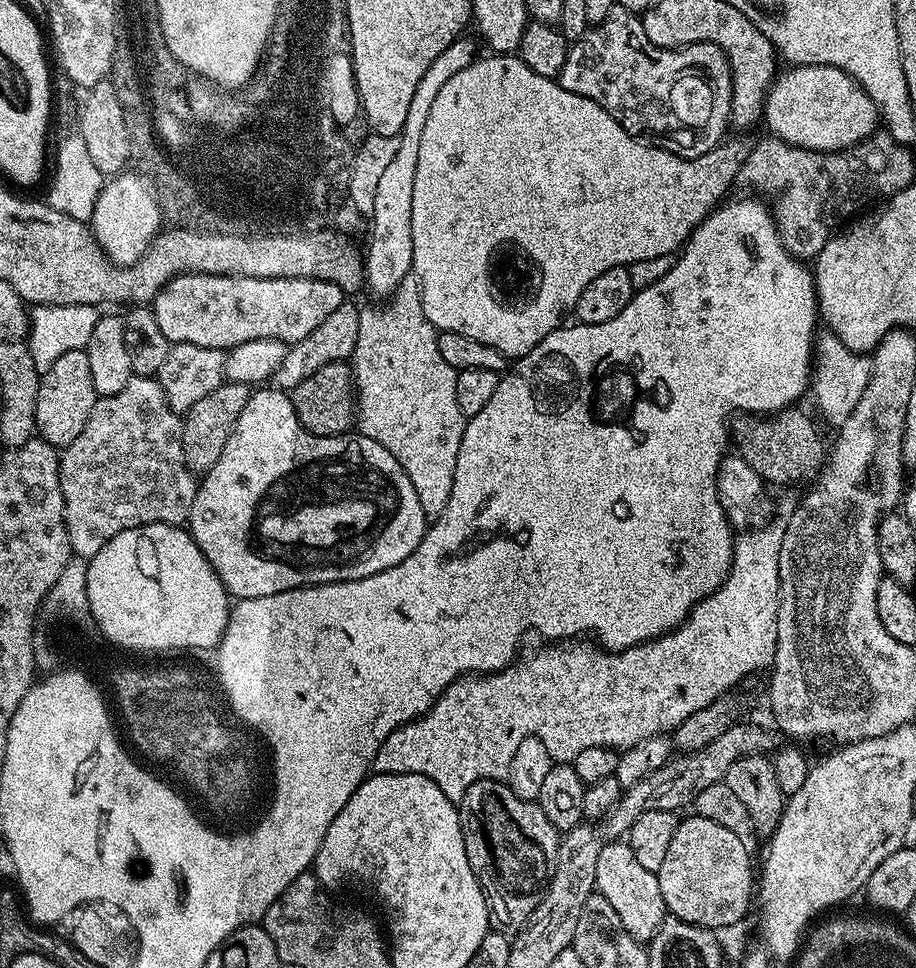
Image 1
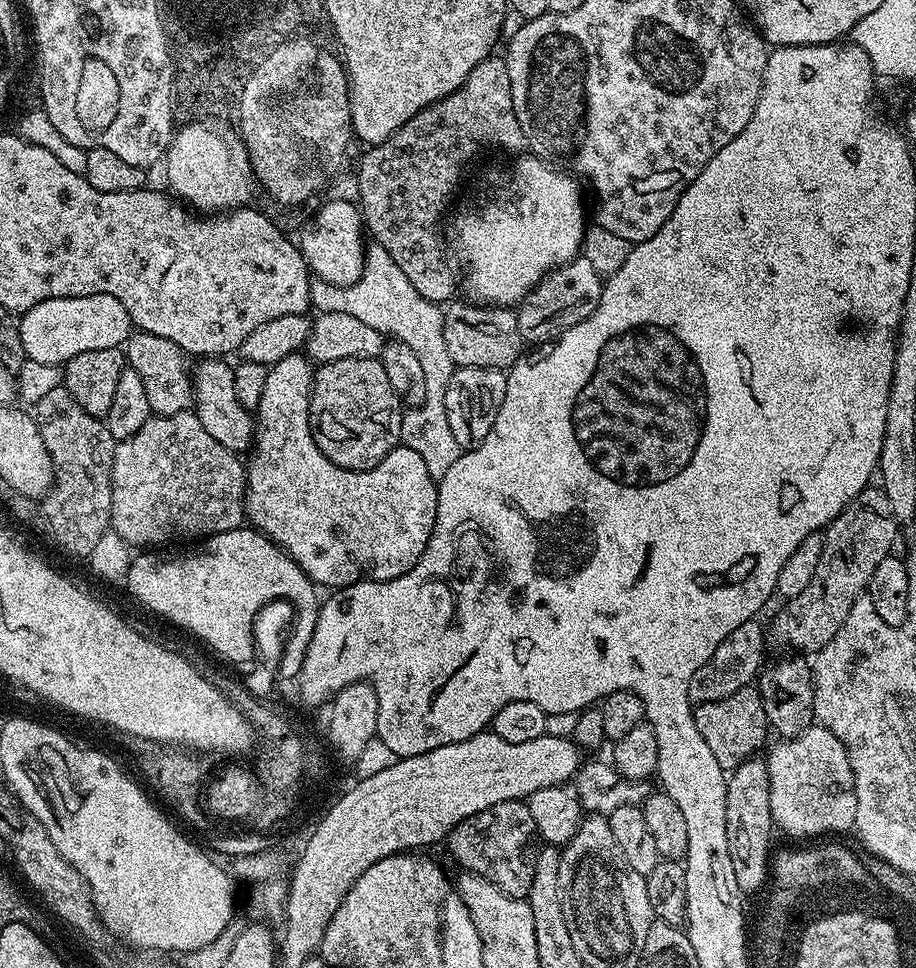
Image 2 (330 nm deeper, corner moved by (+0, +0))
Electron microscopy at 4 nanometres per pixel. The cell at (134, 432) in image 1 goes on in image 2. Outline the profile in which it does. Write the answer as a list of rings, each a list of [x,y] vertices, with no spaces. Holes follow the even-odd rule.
[[[189,410],[179,412],[173,416],[157,416],[155,414],[149,416],[146,426],[142,426],[142,430],[138,430],[138,434],[134,434],[130,438],[119,441],[114,450],[114,466],[112,467],[112,524],[111,531],[121,536],[129,546],[137,546],[136,544],[148,544],[144,546],[156,546],[152,544],[164,544],[167,540],[176,540],[181,536],[184,540],[196,540],[199,536],[203,538],[211,538],[222,534],[226,530],[234,530],[241,527],[245,523],[246,513],[244,511],[244,482],[246,479],[246,468],[242,463],[241,457],[235,452],[226,450],[226,446],[222,446],[222,442],[214,442],[213,436],[208,433],[206,426],[202,426],[202,422],[197,418],[195,411]]]

